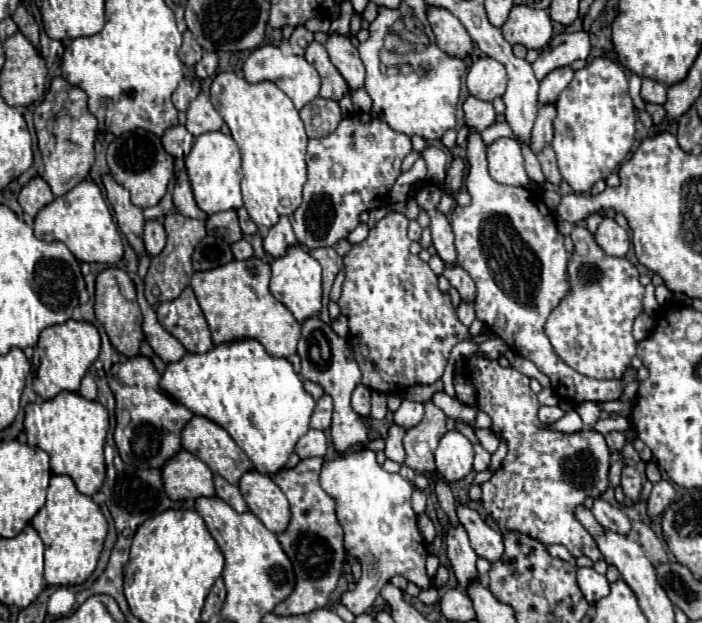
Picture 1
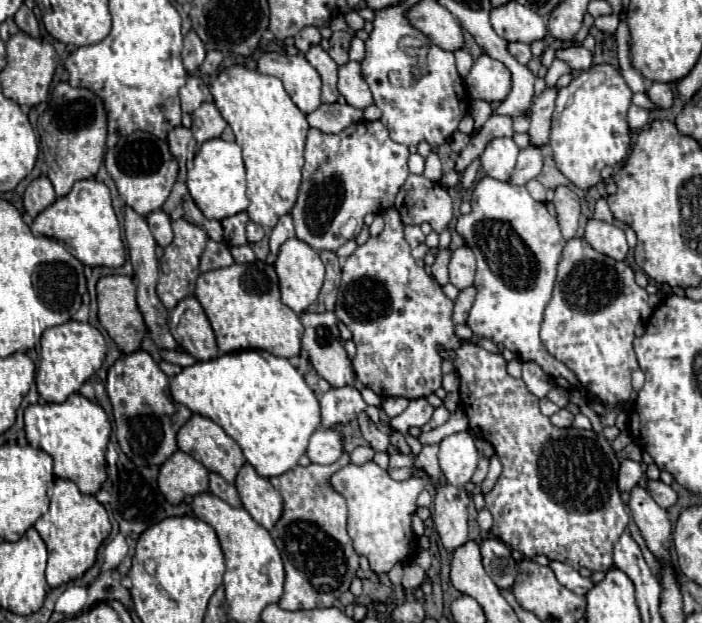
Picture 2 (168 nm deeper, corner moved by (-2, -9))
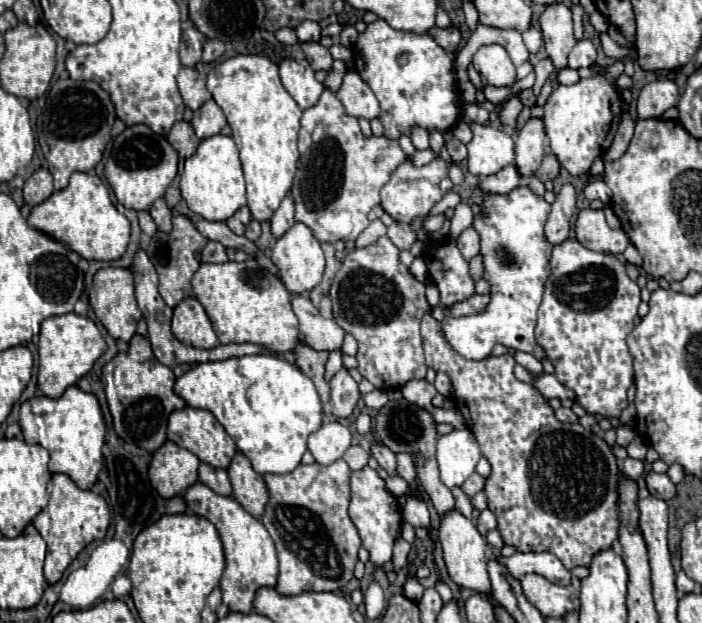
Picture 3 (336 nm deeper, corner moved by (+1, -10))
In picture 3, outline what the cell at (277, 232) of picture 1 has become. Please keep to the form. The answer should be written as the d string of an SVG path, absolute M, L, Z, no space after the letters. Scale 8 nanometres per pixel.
M290 194L282 200L280 208L274 212L270 222L272 222L272 236L274 238L280 238L284 232L288 232L294 226L294 202L292 202Z

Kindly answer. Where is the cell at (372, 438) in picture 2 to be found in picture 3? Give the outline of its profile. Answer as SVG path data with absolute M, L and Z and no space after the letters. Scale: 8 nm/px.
M374 442L370 454L378 460L378 464L380 464L388 474L396 474L396 458L394 458L394 452L392 452L388 446Z

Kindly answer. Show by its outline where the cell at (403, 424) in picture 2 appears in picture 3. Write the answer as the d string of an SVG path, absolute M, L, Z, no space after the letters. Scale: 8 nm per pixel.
M426 380L408 382L408 386L402 388L402 396L404 396L410 404L414 404L414 406L426 410L426 412L432 412L432 410L434 410L432 398L436 396L436 388L434 388L432 384L428 384Z

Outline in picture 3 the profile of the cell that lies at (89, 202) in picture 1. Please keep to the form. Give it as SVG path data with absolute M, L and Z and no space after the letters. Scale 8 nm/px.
M84 172L72 174L70 184L64 190L54 192L48 200L34 206L28 216L28 226L66 244L84 260L118 260L126 252L130 238L130 222L114 208L104 182L98 176Z

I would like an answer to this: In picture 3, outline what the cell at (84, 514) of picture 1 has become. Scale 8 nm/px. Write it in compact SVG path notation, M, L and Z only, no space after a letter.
M52 474L50 502L34 518L32 524L40 532L44 542L48 544L43 567L44 578L48 580L48 584L56 584L84 546L106 536L106 530L110 524L110 512L102 496L90 490L80 490L66 474Z

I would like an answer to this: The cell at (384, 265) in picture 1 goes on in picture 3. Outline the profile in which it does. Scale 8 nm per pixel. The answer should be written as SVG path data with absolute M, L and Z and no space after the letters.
M388 236L366 248L354 248L342 260L334 276L330 298L336 324L358 342L358 372L378 390L400 390L410 380L426 378L420 338L420 320L432 306L426 300L426 284L416 280L400 262L400 250Z

